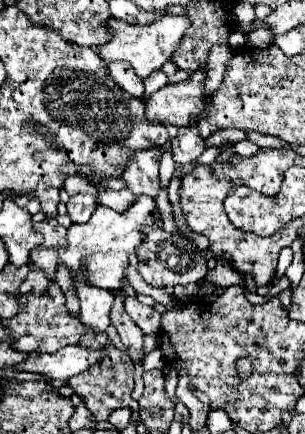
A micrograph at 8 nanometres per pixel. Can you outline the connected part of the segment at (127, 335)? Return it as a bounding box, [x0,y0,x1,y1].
[110,298,144,400]

